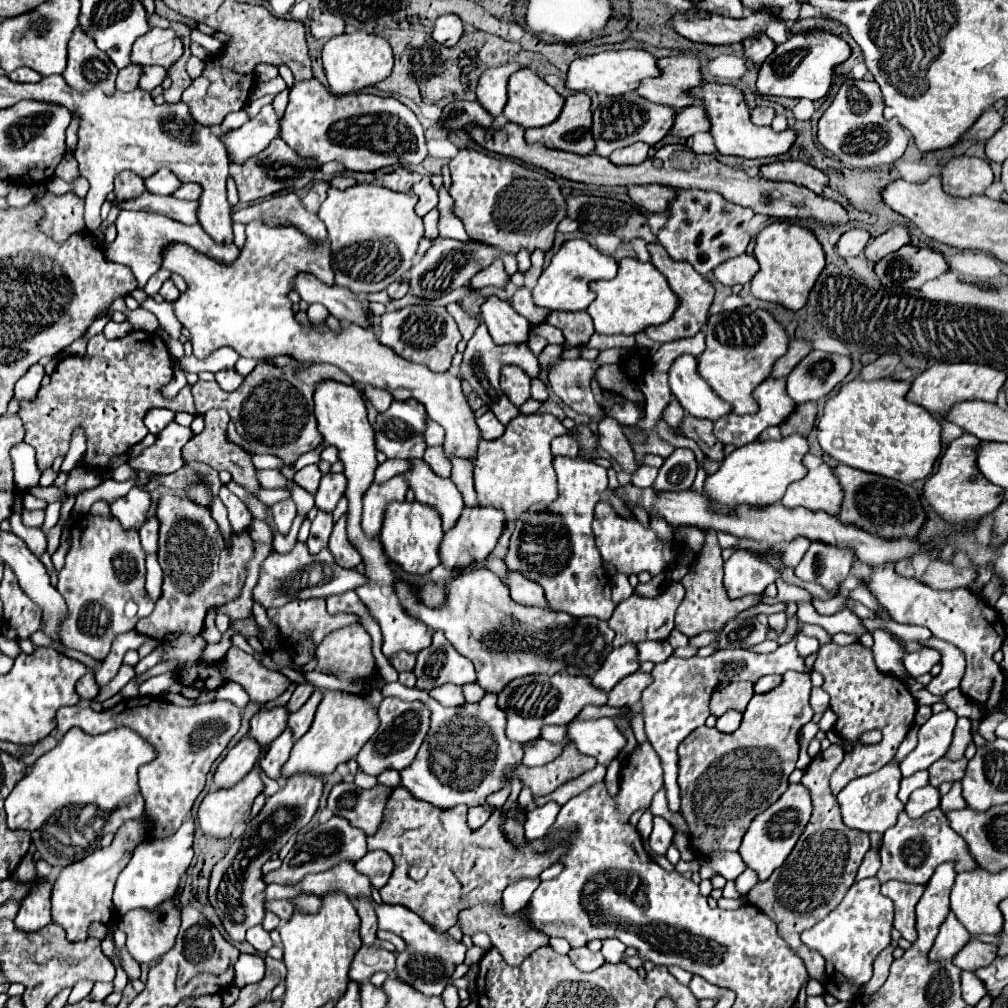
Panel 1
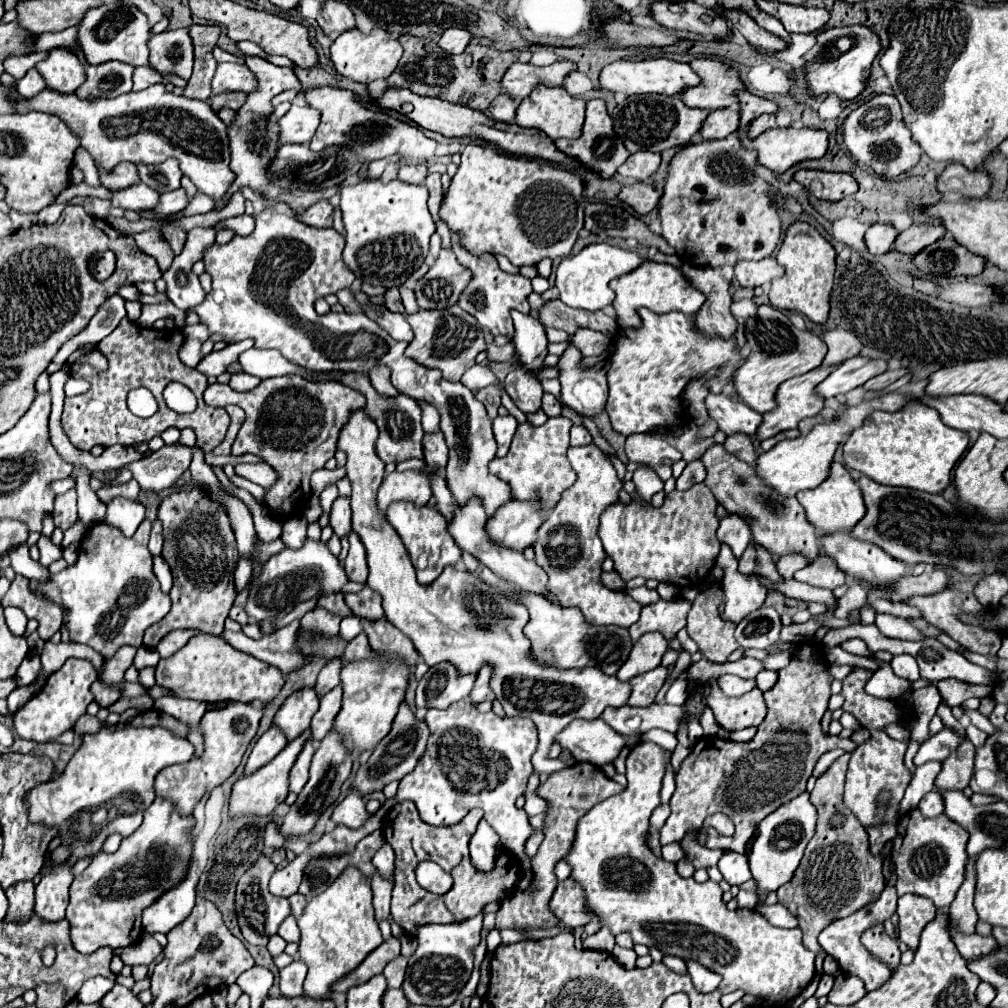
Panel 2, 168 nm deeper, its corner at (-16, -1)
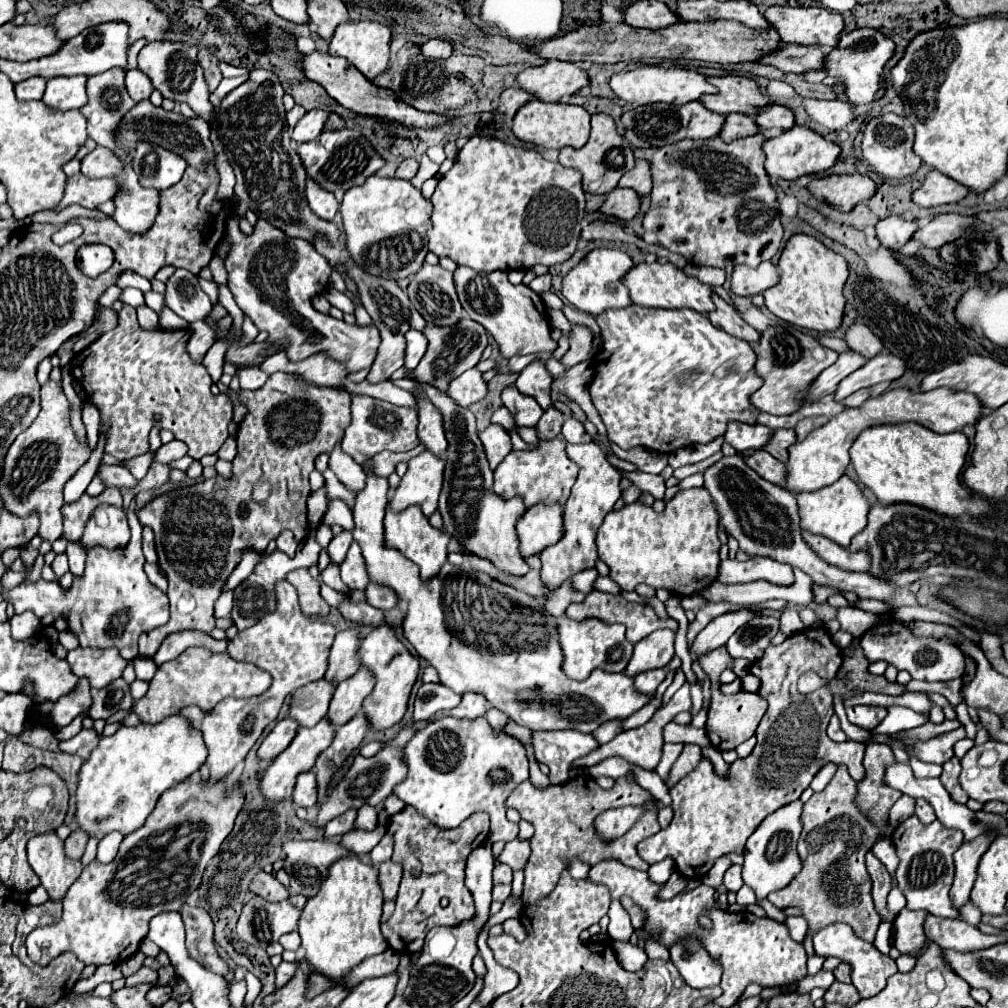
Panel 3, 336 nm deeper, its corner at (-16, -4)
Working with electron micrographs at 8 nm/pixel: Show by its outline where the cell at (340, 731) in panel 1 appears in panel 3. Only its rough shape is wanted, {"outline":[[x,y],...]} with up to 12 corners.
{"outline":[[390,623],[362,641],[376,675],[362,711],[382,731],[406,713],[420,663]]}

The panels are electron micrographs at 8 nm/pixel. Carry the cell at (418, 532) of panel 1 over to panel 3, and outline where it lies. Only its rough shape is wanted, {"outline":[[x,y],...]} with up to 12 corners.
{"outline":[[386,507],[384,545],[438,575],[450,535],[420,507]]}

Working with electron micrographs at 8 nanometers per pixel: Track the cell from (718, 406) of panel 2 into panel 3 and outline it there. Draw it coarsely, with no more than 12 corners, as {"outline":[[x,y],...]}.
{"outline":[[730,423],[724,441],[736,451],[760,451],[772,429]]}

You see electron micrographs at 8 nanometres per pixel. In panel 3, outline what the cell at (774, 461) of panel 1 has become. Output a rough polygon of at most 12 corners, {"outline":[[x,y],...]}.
{"outline":[[894,389],[844,409],[790,447],[796,493],[836,483],[868,427],[934,433],[980,419],[972,393]]}

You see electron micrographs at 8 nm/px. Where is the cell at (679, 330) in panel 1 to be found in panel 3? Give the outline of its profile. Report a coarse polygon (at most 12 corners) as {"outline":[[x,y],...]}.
{"outline":[[714,297],[714,327],[748,343],[760,339],[730,303]]}

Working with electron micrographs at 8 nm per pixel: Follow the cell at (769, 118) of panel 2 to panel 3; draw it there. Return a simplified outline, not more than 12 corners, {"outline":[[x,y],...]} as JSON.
{"outline":[[764,135],[650,159],[644,229],[692,265],[758,267],[782,241]]}

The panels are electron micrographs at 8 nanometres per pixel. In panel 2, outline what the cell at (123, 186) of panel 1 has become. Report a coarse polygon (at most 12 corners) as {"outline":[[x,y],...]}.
{"outline":[[124,162],[100,180],[106,188],[120,190],[140,182],[136,164]]}

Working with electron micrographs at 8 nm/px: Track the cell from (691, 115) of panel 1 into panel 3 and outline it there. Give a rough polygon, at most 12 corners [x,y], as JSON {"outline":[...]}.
{"outline":[[730,113],[720,131],[722,141],[756,135],[754,117]]}

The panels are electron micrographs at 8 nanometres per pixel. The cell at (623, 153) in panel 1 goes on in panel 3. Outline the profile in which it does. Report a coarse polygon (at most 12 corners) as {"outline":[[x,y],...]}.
{"outline":[[638,159],[618,187],[634,189],[644,197],[652,189],[650,165]]}

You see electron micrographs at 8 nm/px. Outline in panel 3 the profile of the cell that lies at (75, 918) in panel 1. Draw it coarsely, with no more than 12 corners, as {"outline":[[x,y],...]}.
{"outline":[[186,779],[118,857],[92,861],[62,919],[26,937],[48,965],[132,957],[180,911],[244,805]]}

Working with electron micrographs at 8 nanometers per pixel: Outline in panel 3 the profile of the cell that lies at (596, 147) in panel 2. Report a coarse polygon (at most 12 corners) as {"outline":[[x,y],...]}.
{"outline":[[592,115],[582,149],[560,149],[564,167],[582,173],[582,189],[610,193],[634,167],[634,151],[614,119]]}

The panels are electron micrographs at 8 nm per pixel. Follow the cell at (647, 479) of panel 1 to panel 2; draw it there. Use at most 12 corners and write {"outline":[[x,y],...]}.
{"outline":[[652,434],[626,438],[631,462],[650,464],[662,480],[672,478],[678,450]]}

